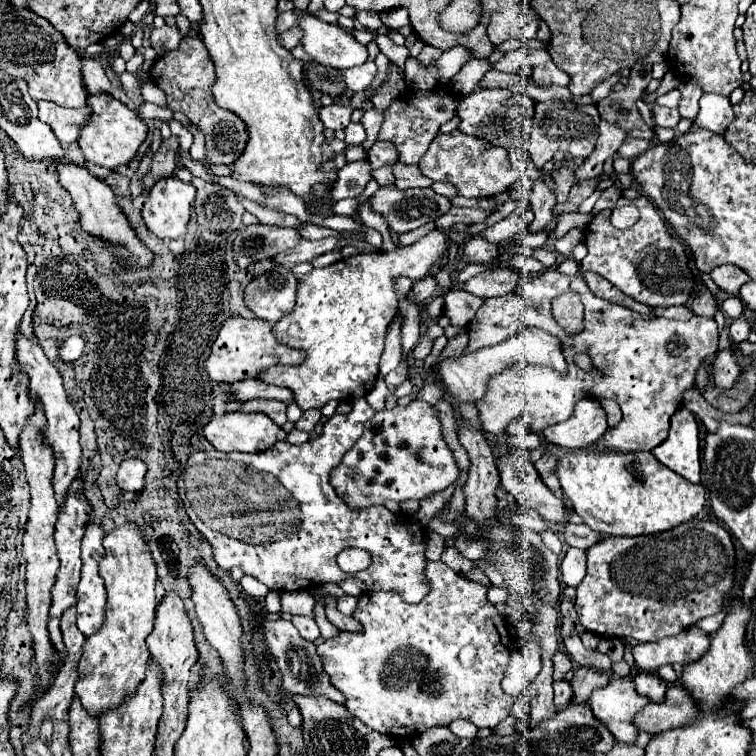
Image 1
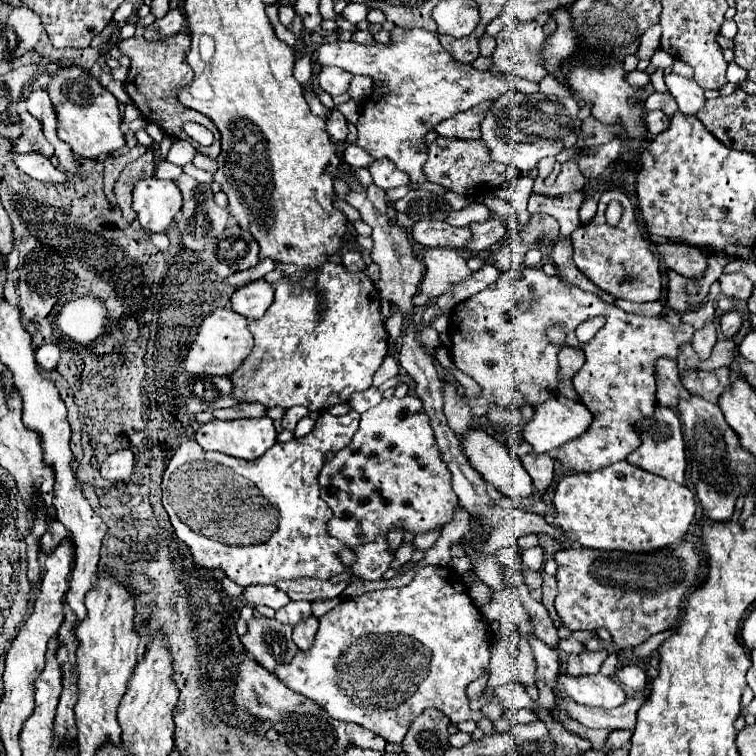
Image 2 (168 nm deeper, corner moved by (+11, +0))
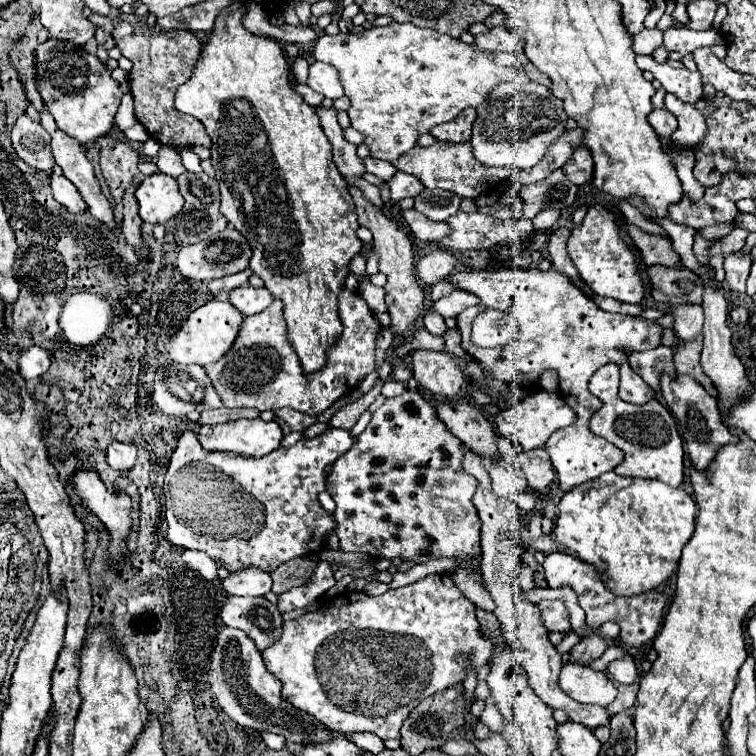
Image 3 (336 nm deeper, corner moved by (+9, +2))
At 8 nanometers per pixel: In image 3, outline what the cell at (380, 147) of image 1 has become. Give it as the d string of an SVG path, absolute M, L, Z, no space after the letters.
M396 171L396 175L392 179L388 179L388 187L390 187L392 201L400 201L404 197L414 197L424 189L422 183L414 175L404 173L404 171Z

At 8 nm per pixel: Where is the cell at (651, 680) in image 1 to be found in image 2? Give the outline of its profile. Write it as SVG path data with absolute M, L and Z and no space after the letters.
M622 665L616 671L616 679L634 691L644 691L648 687L646 673L640 669L640 665Z

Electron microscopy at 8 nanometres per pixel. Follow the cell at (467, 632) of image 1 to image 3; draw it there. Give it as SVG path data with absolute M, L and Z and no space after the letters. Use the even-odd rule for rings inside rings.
M436 573L376 597L364 591L346 591L300 619L284 621L282 639L268 647L262 657L268 671L282 681L284 699L314 715L326 729L336 733L372 731L382 739L400 739L400 727L410 711L422 699L462 683L468 669L478 671L486 665L490 645L480 633L474 603L464 597L450 573ZM458 655L466 655L468 665L462 665Z

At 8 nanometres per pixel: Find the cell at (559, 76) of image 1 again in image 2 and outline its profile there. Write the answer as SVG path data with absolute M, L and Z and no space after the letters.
M536 21L516 23L502 29L496 37L492 63L496 69L538 83L546 73L540 65L540 45L544 41L542 25Z

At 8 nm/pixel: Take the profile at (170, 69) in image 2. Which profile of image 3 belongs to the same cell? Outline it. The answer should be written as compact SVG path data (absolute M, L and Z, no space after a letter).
M164 31L164 33L140 33L126 35L116 41L116 47L124 57L132 61L130 91L134 95L136 119L148 129L150 137L170 147L212 147L210 135L198 119L180 113L174 107L174 91L190 77L192 67L200 55L200 41L190 31Z

